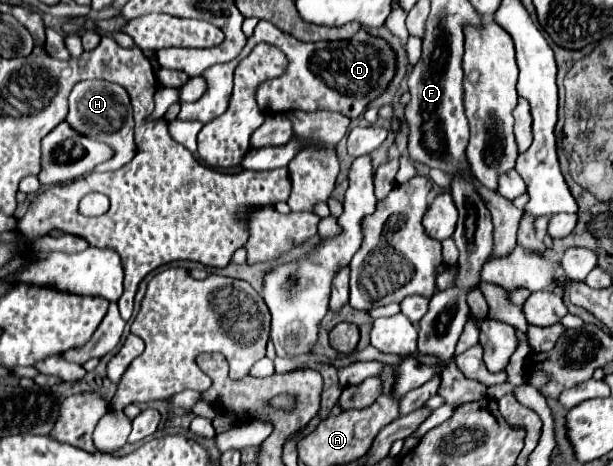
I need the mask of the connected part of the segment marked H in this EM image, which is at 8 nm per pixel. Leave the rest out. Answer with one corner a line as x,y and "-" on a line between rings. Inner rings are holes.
81,81
73,87
69,95
69,115
65,119
75,131
89,139
97,139
101,143
109,143
113,147
113,159
107,163
99,163
95,171
113,171
129,163
135,155
133,143
133,117
129,95
121,85
113,85
107,81

